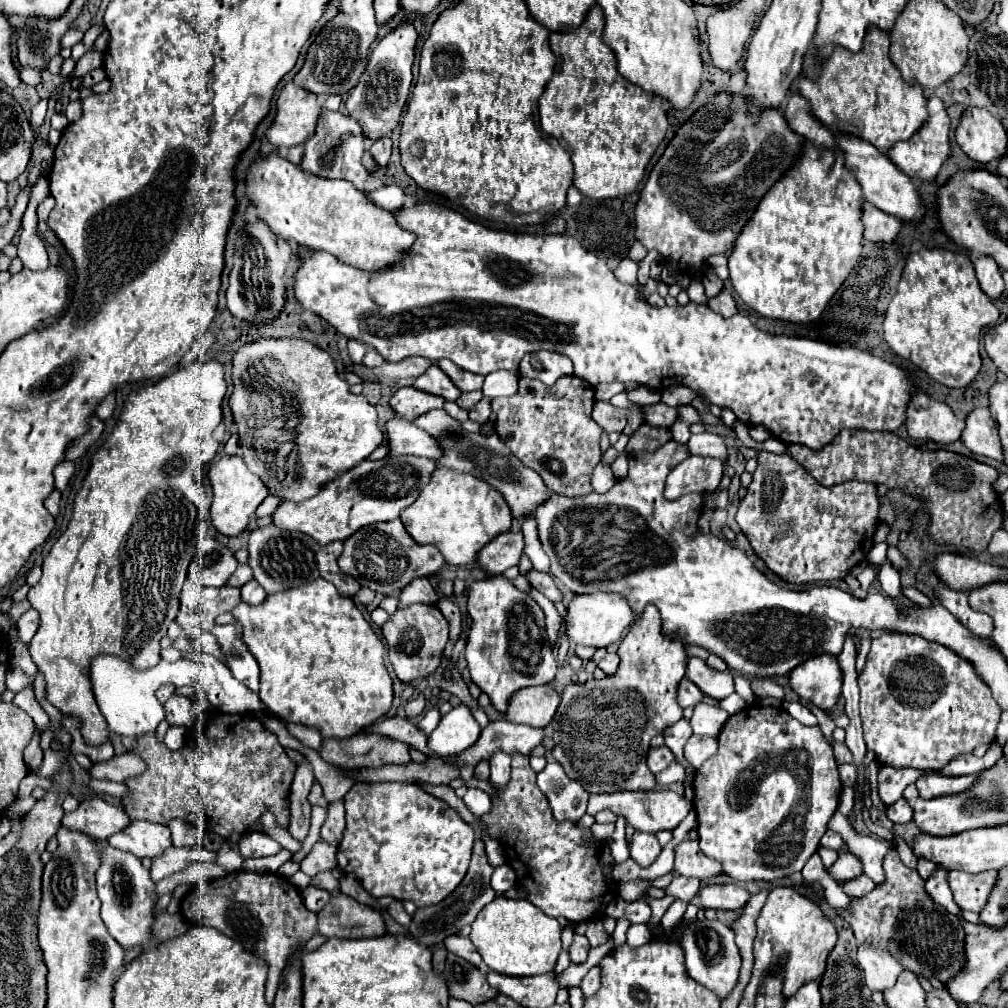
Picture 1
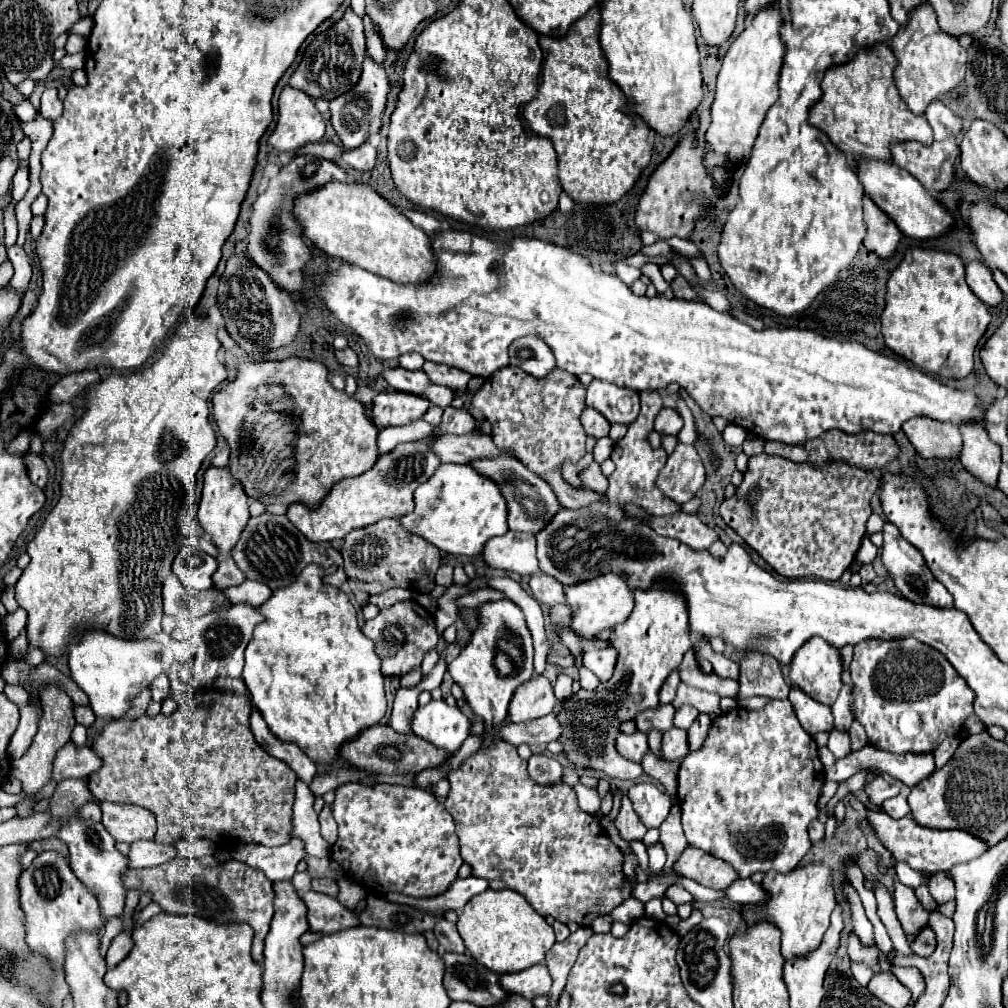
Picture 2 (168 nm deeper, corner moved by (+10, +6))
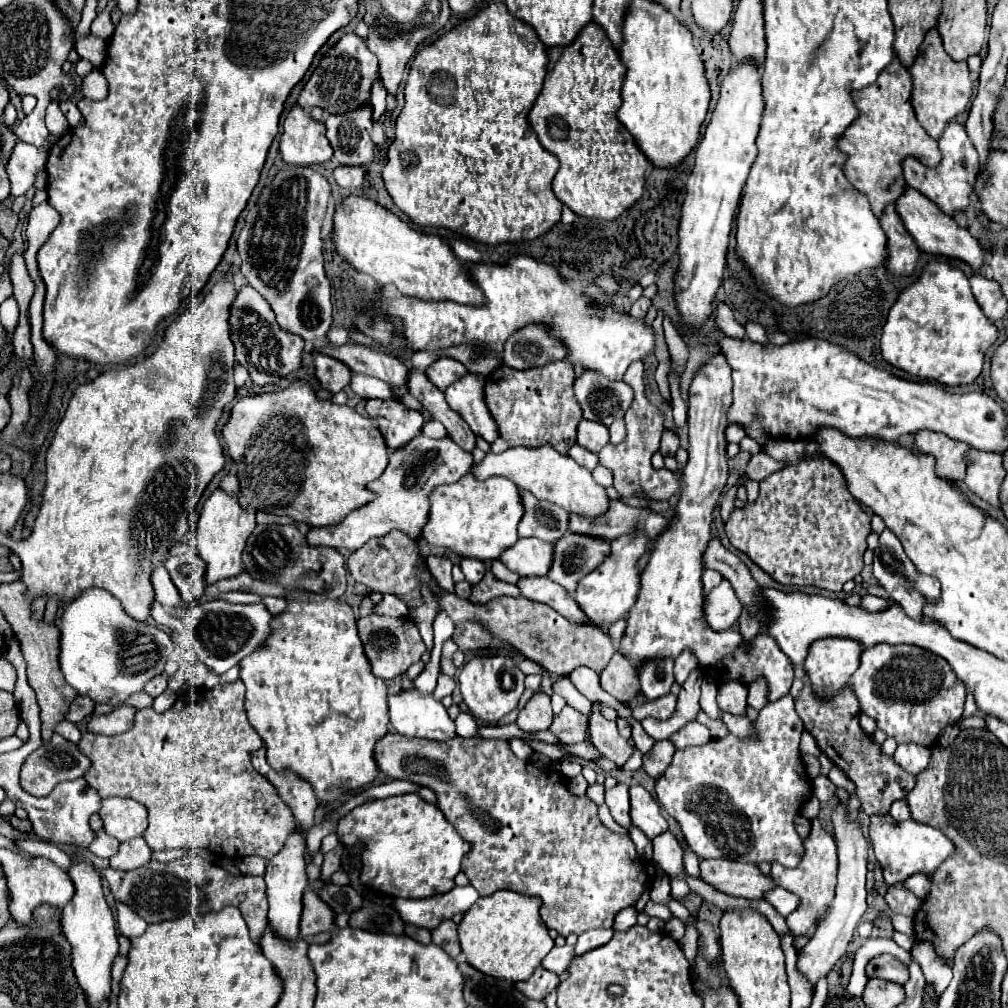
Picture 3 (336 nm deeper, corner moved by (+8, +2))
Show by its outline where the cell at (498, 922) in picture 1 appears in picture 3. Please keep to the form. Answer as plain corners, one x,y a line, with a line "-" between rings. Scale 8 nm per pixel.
499,890
491,896
479,898
479,902
471,906
459,924
461,950
467,962
483,974
499,980
519,982
529,978
553,948
549,930
539,918
539,906
539,898
515,894
509,890

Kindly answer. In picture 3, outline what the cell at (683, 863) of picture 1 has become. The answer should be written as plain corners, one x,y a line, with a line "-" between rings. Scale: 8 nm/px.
701,860
701,878
713,888
717,888
719,892
725,892
729,896
749,898
749,900
761,900
769,890
775,888
773,878
765,876
755,864
735,862
735,860

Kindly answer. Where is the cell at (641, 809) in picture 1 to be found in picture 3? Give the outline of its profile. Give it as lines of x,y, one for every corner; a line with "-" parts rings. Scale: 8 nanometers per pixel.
631,786
631,822
637,826
647,838
655,838
667,830
667,820
661,816
661,808
657,800
643,788
643,786

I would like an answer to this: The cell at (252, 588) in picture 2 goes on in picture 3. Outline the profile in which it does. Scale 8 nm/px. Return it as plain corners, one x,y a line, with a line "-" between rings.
265,596
265,598
263,598
263,604
267,606
267,610
269,610
271,614
281,614
281,612
285,612
285,608
287,608
287,602
285,602
285,600
281,600
281,598
271,598
271,596

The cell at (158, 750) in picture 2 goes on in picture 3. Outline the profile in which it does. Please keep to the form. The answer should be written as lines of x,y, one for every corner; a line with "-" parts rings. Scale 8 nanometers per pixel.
241,680
219,684
209,690
187,692
163,714
157,714
153,708
137,710
133,730
119,736
91,732
81,736
77,748
91,760
91,768
85,776
87,784
93,786
101,798
127,796
147,808
149,826
143,832
143,838
151,850
199,846
221,858
239,860
255,854
271,860
295,828
291,810
281,802
269,780
251,766
251,754
263,746
263,740
247,722
243,694
245,688

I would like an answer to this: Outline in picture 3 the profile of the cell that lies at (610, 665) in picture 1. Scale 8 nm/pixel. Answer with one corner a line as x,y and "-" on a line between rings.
615,652
607,668
601,672
601,688
621,704
629,704
641,694
637,672
623,654

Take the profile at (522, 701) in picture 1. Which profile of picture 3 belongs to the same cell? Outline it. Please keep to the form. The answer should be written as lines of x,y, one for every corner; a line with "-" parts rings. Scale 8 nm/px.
537,692
525,708
517,716
517,726
525,732
539,732
539,730
549,730
553,722
553,712
551,712
551,700
547,694

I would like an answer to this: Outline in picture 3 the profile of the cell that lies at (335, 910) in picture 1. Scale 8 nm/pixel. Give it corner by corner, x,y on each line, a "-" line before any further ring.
313,890
303,892
303,912
301,912
301,922
299,922
299,934
313,936
325,930
335,928
335,914
329,910
329,906
317,896

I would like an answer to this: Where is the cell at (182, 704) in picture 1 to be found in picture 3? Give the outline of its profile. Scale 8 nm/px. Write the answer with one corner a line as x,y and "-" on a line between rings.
159,674
159,676
155,676
155,678
151,678
147,684
145,684
145,692
149,694
149,696
159,696
161,692
165,692
165,688
167,688
167,674

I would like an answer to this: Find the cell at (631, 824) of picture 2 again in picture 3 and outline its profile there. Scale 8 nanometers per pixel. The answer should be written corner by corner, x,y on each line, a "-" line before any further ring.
617,784
617,786
609,788
609,790
605,790
605,804
609,806
611,816
623,828
631,826
631,818
629,818
629,786

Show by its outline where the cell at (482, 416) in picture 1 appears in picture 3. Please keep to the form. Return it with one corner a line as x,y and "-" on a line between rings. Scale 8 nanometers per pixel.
419,434
413,438
403,450
395,450
389,458
389,466
381,474
381,478
373,480
367,488
377,492
377,498
359,510
353,510
345,520
339,524
311,528
307,534
307,542
313,546
325,544
333,548
349,548
357,550
371,538
387,536
391,530
399,530
409,538
417,540
421,536
423,526
429,518
429,494
441,484
453,484
461,476
471,470
473,456
465,450
459,450
451,438
431,440

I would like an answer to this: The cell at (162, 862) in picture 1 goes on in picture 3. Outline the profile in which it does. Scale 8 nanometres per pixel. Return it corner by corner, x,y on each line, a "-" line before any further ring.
139,836
139,838
123,842
119,846
119,852
109,862
111,862
111,868
133,870
135,866
143,866
143,862
149,862
149,860
151,860
151,848

